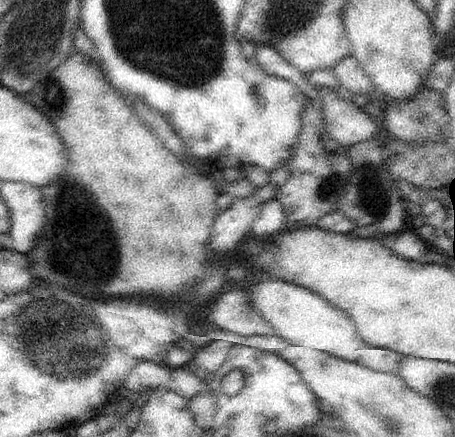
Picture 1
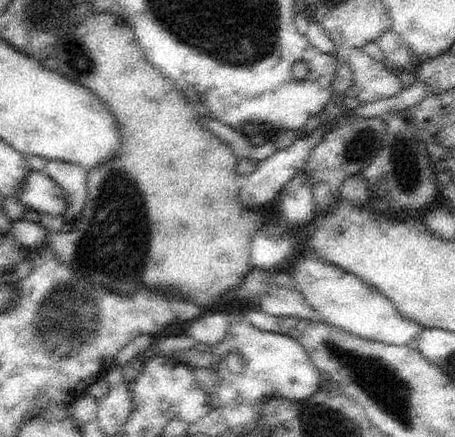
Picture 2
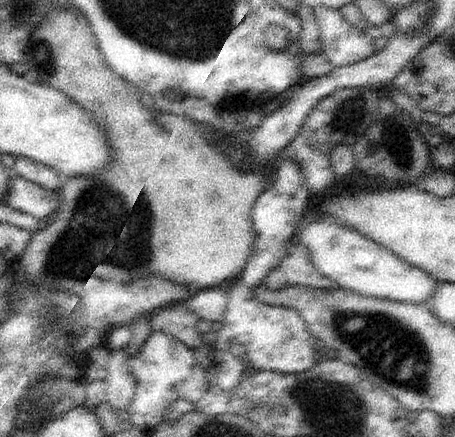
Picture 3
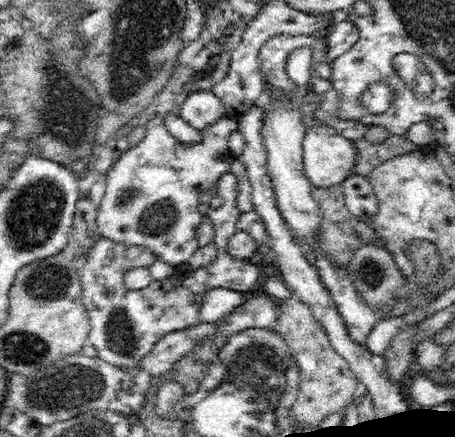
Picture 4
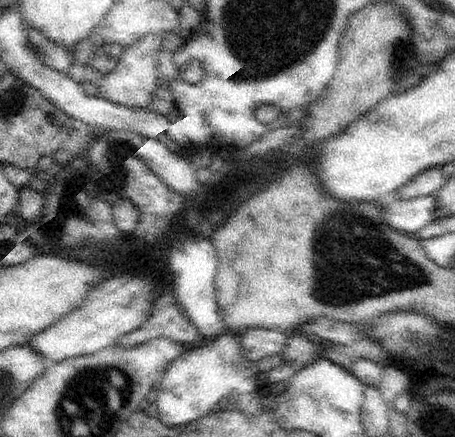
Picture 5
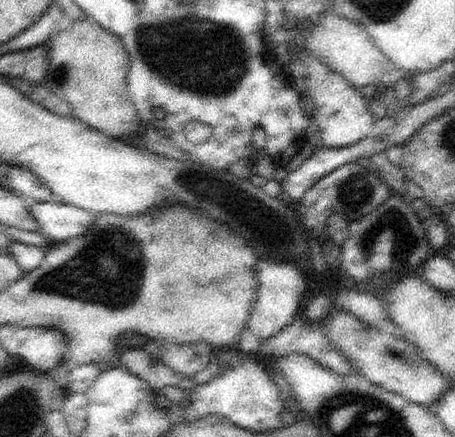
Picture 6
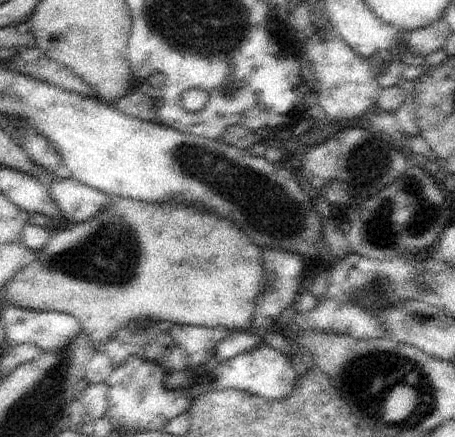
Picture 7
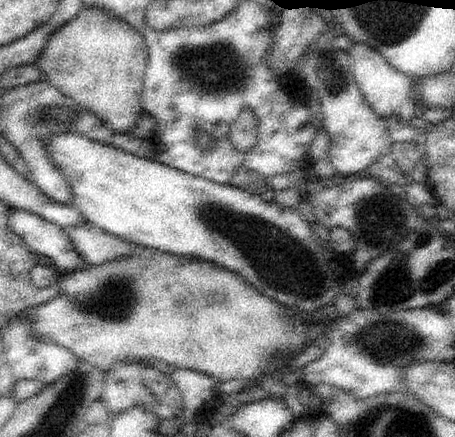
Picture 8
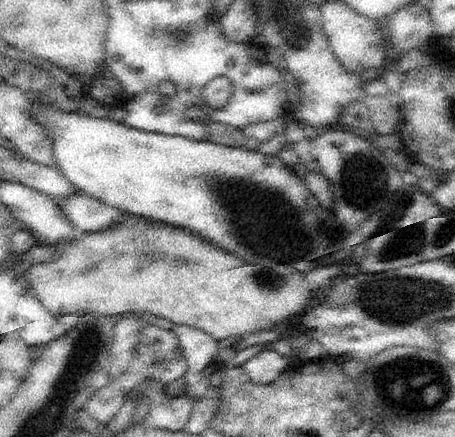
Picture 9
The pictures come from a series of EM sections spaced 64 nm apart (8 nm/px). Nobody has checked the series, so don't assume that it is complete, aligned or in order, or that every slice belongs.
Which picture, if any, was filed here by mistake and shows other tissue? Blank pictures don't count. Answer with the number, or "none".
4

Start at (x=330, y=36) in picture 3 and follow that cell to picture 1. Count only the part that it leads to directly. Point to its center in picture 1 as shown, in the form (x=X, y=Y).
(x=347, y=124)

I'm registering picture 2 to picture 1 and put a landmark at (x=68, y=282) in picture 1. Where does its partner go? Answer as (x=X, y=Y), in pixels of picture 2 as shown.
(x=106, y=263)

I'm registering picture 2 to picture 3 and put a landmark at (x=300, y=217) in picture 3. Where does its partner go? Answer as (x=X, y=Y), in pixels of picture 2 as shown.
(x=301, y=255)

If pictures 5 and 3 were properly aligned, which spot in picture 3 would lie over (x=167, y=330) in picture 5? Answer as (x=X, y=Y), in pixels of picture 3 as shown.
(x=301, y=278)

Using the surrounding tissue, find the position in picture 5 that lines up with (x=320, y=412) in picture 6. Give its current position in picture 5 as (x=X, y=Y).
(x=130, y=394)

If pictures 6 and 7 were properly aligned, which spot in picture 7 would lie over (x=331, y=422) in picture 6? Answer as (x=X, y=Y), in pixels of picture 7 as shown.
(x=346, y=381)

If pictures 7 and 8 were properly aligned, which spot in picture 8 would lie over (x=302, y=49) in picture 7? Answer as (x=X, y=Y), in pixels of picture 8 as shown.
(x=318, y=97)

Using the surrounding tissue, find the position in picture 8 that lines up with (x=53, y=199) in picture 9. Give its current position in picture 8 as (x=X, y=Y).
(x=71, y=236)

